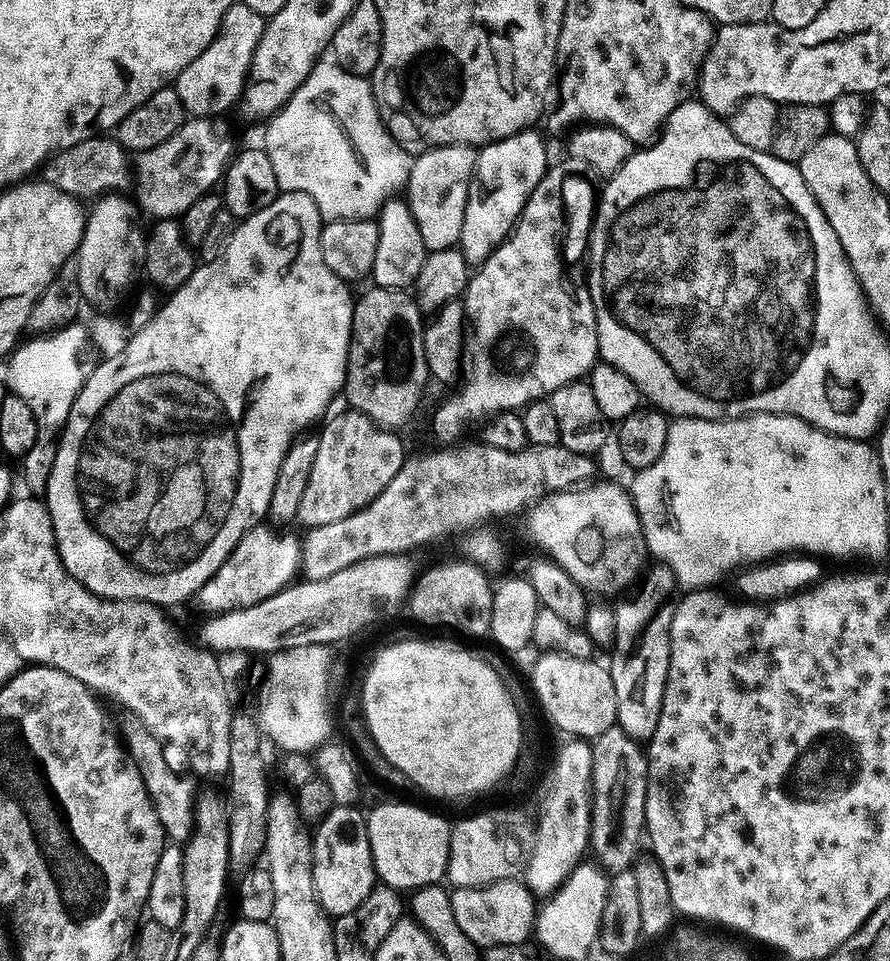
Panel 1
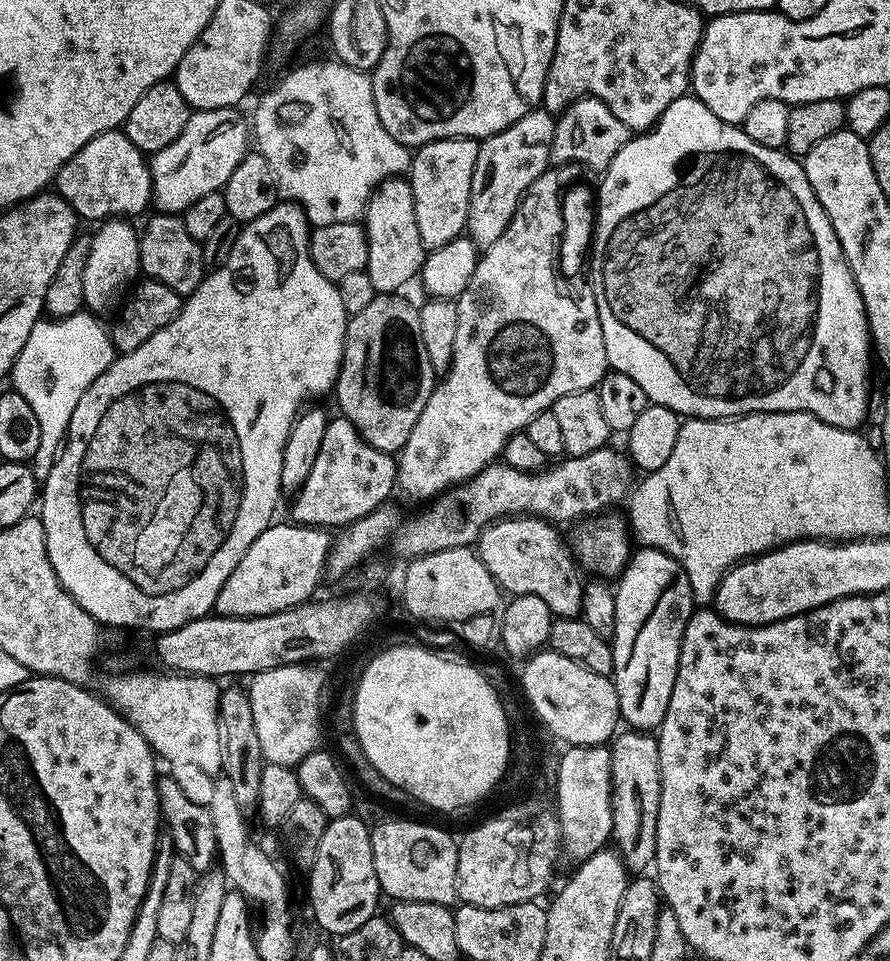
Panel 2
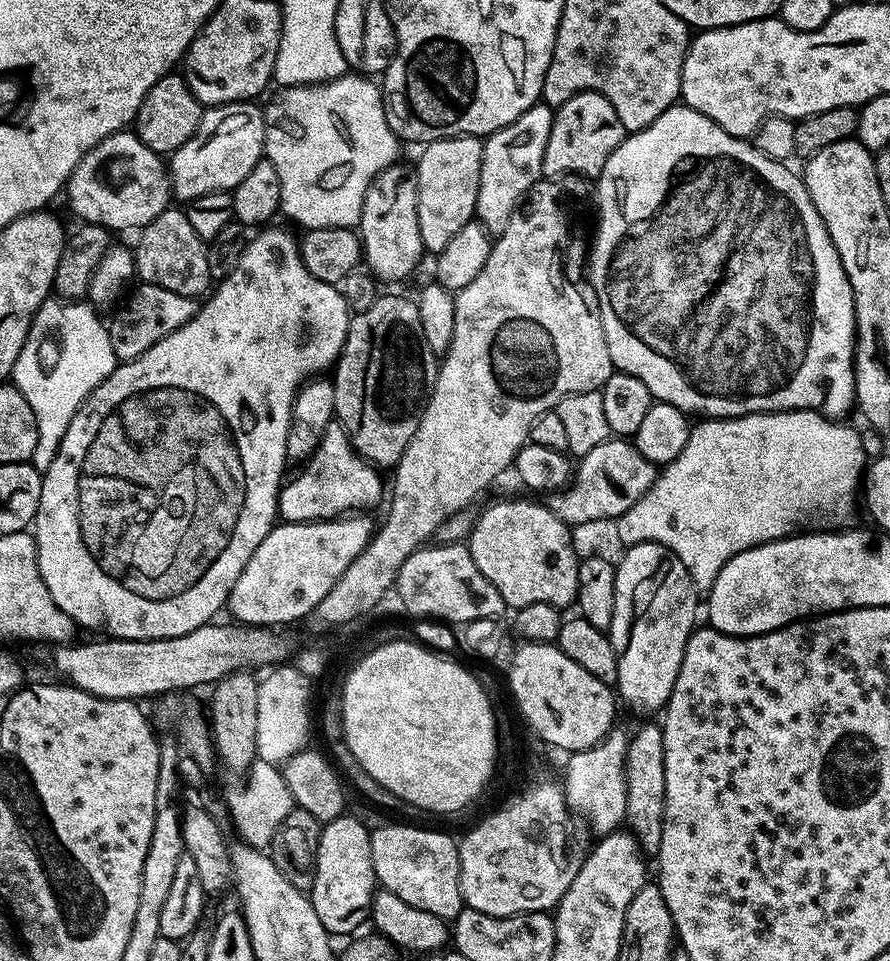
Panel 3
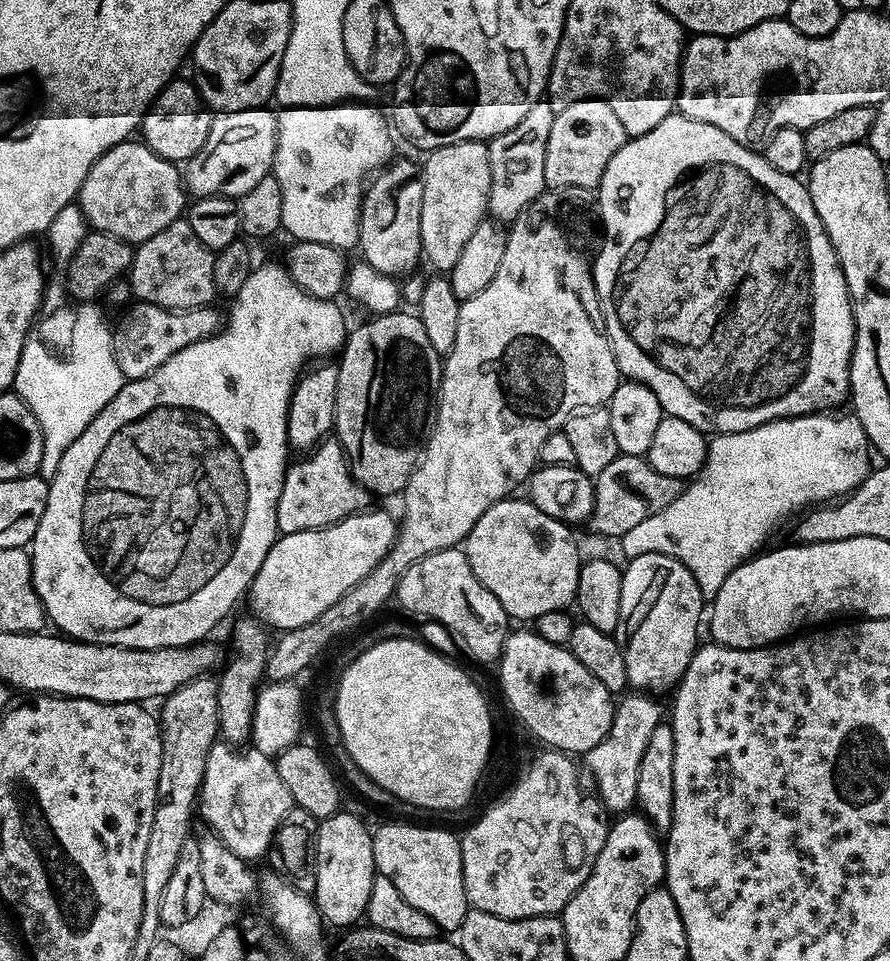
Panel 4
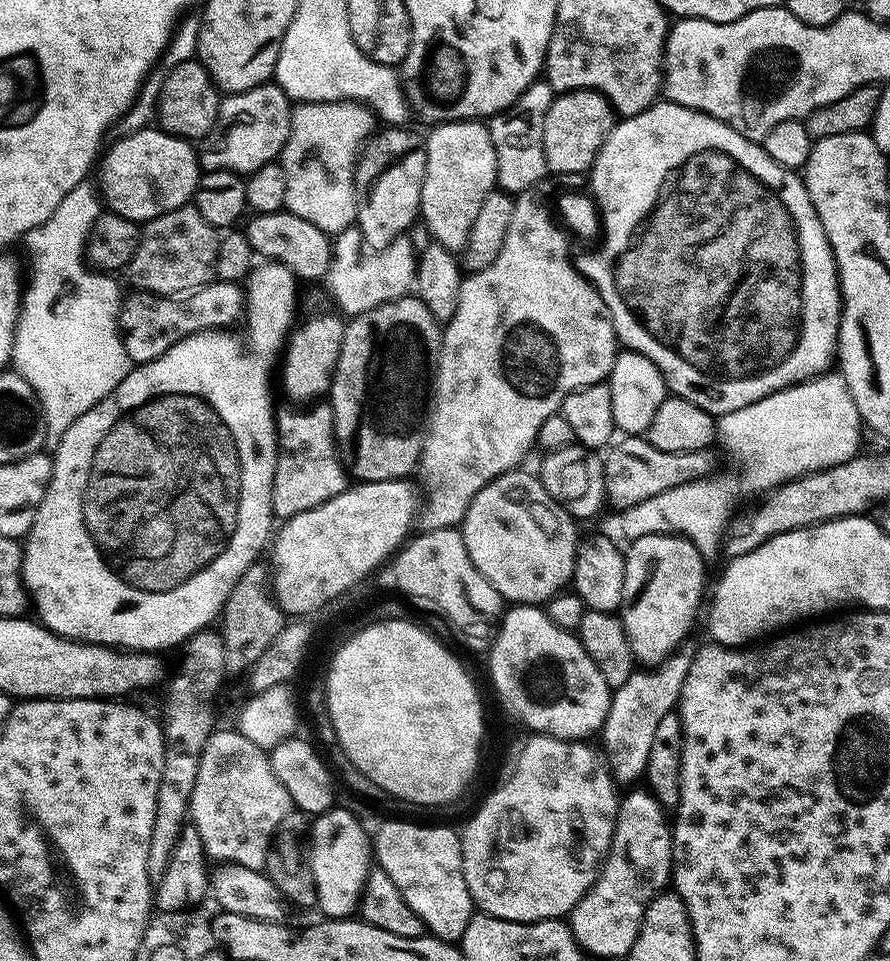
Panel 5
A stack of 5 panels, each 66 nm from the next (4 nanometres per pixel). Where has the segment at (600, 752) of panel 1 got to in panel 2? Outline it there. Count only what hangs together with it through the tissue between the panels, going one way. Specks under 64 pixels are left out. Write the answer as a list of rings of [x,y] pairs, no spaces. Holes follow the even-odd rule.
[[[624,730],[611,741],[612,834],[611,843],[629,873],[640,874],[656,858],[656,818],[660,801],[658,739],[644,730]]]

